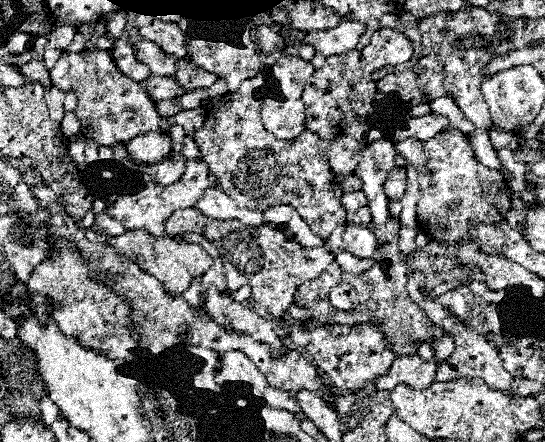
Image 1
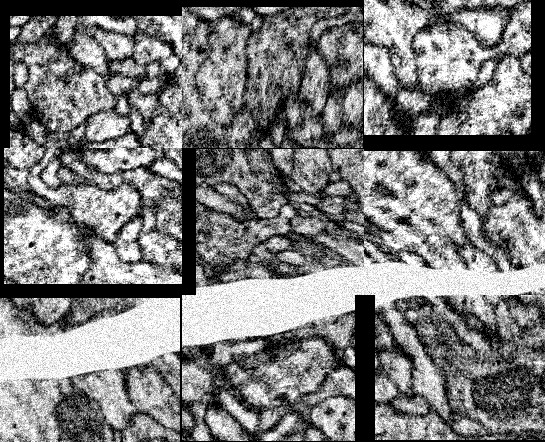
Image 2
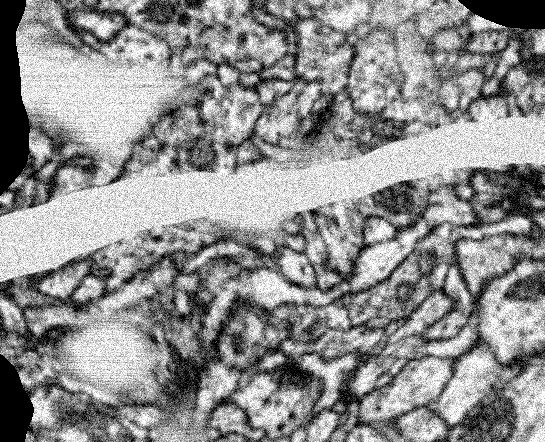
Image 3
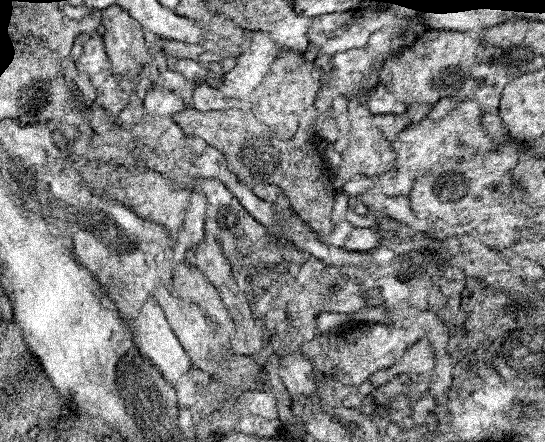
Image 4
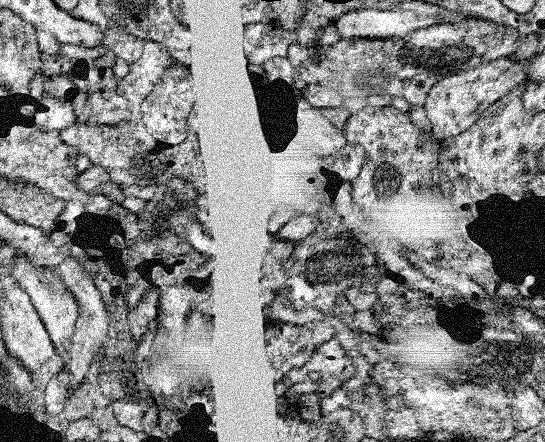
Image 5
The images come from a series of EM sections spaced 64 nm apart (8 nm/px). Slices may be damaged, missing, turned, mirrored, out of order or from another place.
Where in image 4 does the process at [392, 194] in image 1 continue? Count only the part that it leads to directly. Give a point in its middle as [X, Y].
[395, 183]

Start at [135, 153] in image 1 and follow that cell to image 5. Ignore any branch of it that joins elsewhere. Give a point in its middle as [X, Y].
[56, 113]

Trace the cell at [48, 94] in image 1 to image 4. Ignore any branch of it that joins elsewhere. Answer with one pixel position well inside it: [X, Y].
[45, 20]

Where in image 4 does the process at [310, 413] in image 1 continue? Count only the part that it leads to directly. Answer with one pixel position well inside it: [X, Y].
[298, 378]

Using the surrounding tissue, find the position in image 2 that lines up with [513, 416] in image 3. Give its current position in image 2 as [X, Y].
[55, 409]

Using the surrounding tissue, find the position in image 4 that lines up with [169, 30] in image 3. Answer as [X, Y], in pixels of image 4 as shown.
[504, 72]

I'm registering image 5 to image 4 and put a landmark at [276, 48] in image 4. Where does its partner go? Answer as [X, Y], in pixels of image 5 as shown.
[165, 58]

